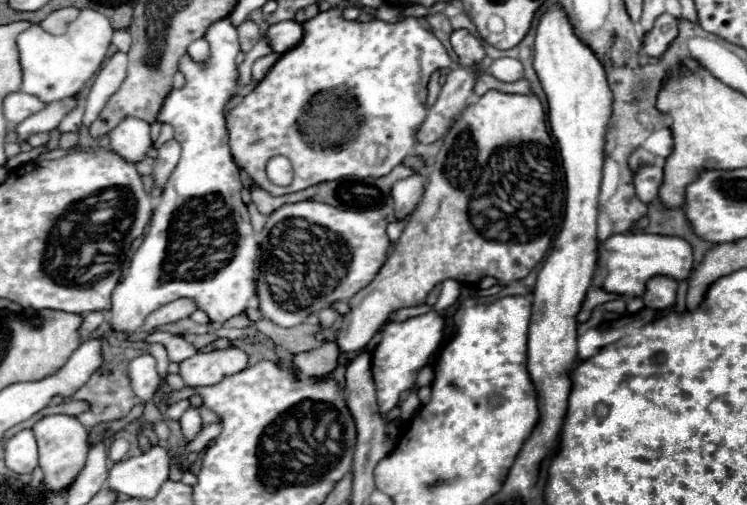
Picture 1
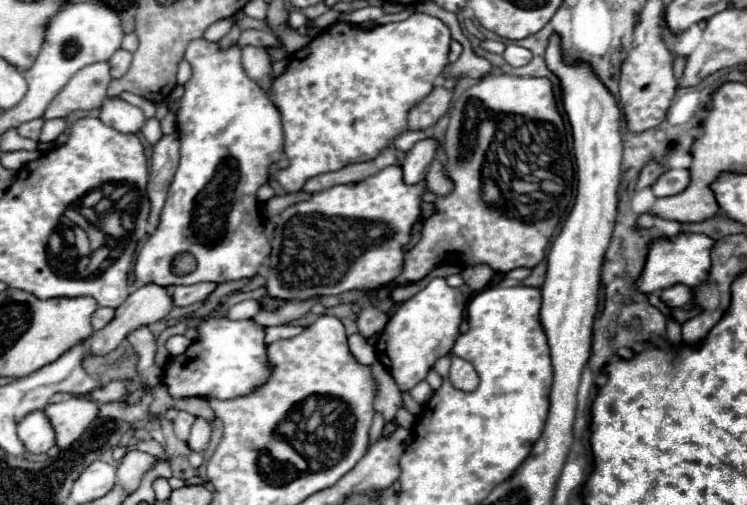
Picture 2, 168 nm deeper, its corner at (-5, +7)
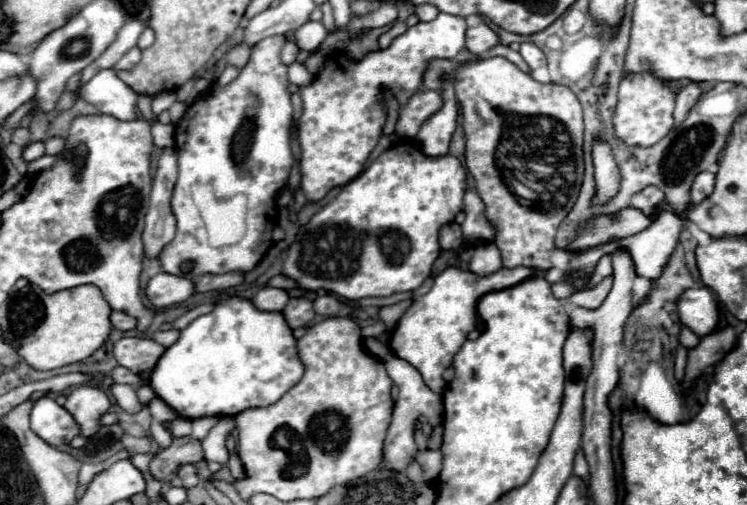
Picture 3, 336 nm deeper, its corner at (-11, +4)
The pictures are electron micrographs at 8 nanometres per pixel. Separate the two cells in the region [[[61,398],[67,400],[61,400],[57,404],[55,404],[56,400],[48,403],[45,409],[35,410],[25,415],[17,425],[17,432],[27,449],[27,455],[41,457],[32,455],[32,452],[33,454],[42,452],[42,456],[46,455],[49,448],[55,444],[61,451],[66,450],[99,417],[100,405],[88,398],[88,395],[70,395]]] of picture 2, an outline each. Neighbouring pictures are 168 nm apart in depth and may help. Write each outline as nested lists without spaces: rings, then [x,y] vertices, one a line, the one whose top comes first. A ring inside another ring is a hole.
[[[88,395],[61,397],[67,400],[52,401],[44,409],[56,432],[56,446],[61,451],[69,448],[86,428],[99,417],[99,403]]]
[[[39,409],[31,412],[30,414],[25,415],[25,418],[22,418],[21,422],[17,425],[17,432],[21,442],[25,445],[27,449],[27,455],[31,455],[33,457],[41,457],[34,456],[33,454],[41,454],[42,456],[46,455],[49,448],[56,444],[56,432],[53,429],[53,425],[51,421],[49,421],[48,415],[45,414],[44,409]]]

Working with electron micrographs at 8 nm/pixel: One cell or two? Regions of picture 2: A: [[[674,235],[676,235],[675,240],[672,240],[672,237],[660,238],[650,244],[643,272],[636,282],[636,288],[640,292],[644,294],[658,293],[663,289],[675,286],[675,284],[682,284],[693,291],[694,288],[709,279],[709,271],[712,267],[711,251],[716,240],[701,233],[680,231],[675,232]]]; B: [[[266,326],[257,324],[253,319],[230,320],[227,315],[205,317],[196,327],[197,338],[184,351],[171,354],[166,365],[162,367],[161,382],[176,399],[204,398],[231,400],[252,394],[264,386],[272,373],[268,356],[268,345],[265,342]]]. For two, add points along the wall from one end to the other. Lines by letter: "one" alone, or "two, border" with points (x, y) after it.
A: one
B: one

